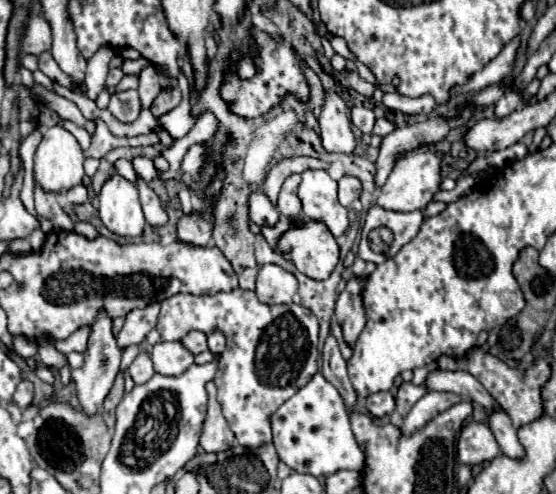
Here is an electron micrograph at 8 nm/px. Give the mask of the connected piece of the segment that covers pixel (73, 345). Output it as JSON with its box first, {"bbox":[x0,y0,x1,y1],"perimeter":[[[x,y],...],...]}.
{"bbox":[54,327,92,355],"perimeter":[[[80,327],[72,337],[68,337],[66,341],[58,341],[58,343],[54,343],[54,345],[56,345],[56,349],[62,351],[64,355],[68,355],[68,353],[72,353],[72,351],[84,353],[84,351],[86,351],[86,343],[88,343],[90,333],[92,333],[90,327]]]}

